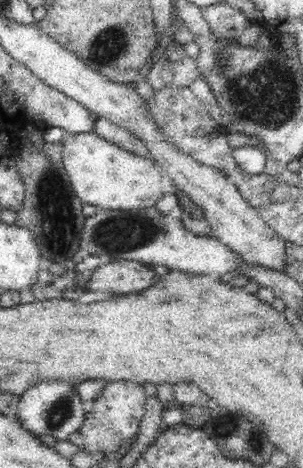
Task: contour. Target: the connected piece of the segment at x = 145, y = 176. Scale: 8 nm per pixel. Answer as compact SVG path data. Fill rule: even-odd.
M94 132L66 133L62 162L71 186L84 205L103 210L141 210L155 207L162 199L163 174L155 169L151 158L139 157L120 146L98 137Z

